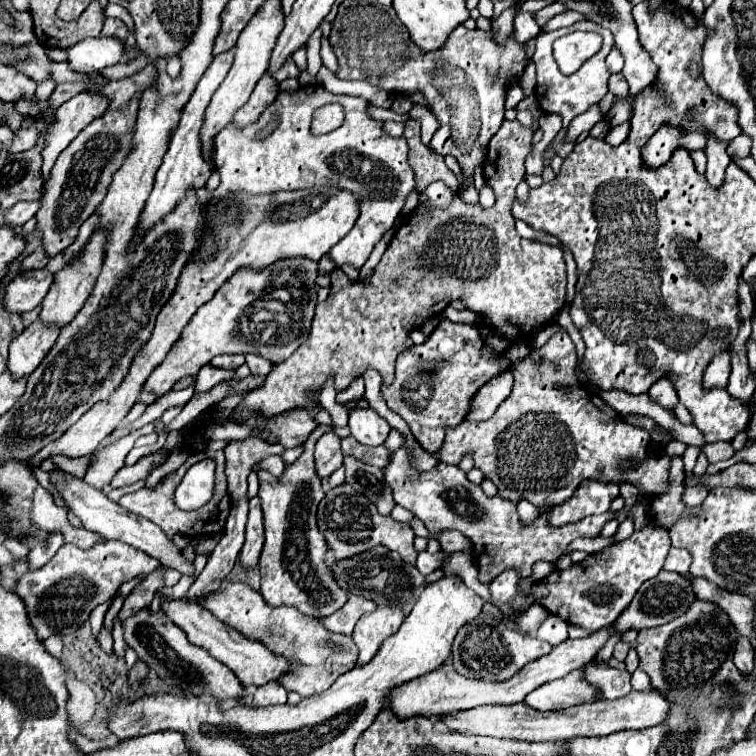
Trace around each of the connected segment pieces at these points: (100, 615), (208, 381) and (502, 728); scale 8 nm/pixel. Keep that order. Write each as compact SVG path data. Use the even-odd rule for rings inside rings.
M102 603L102 605L98 605L92 613L90 613L90 627L92 627L92 635L94 637L98 637L98 633L100 633L100 629L102 629L102 621L104 621L104 613L108 611L108 603Z
M206 365L200 369L200 373L196 375L196 391L208 391L212 389L216 383L220 381L226 381L226 379L232 379L234 371L226 371L226 369L216 369L212 365Z
M656 689L646 691L630 691L620 699L600 699L594 703L582 703L560 711L542 713L530 709L526 703L514 705L484 705L468 711L460 711L454 715L446 715L444 723L450 731L472 733L472 735L490 735L490 737L506 737L506 739L524 739L524 741L556 741L556 739L572 739L572 737L602 737L614 731L624 729L644 729L664 723L670 715L670 701Z

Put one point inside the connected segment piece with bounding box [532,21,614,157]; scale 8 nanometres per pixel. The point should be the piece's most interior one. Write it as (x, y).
(568, 95)

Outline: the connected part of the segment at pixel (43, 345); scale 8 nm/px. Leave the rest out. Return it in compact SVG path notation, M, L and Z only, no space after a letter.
M38 319L26 327L12 343L8 355L8 369L14 377L30 375L40 361L48 355L54 341L58 339L60 329L46 329Z

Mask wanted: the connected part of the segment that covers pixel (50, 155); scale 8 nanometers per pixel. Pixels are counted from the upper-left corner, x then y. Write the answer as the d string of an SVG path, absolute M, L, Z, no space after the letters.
M80 93L68 99L66 103L62 103L50 117L48 121L48 127L46 127L46 133L44 133L44 149L42 149L42 159L44 159L44 165L42 165L42 179L48 181L50 179L50 171L56 163L56 157L68 147L68 143L78 135L78 131L90 123L92 119L96 119L98 115L102 115L108 108L108 98L99 94Z

